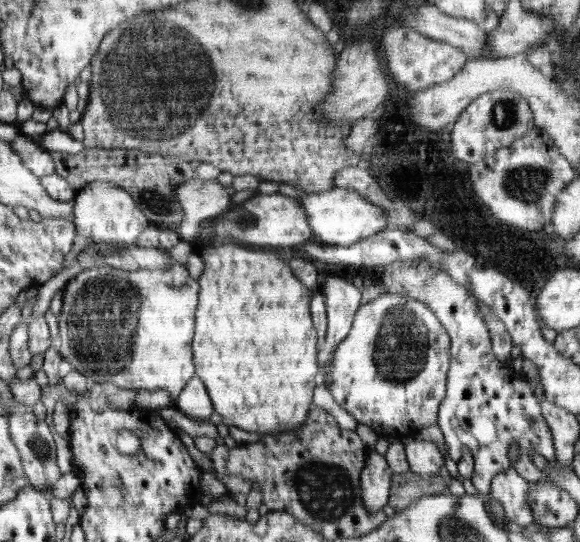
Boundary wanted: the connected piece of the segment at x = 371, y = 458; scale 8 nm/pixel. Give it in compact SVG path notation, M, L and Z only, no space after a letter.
M369 449L368 461L361 472L361 498L370 514L381 513L389 502L392 475L385 456L376 449Z

